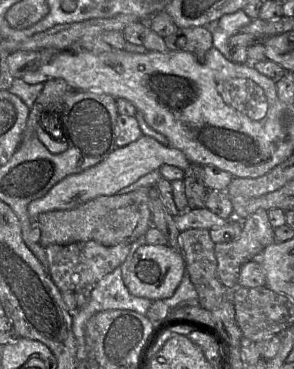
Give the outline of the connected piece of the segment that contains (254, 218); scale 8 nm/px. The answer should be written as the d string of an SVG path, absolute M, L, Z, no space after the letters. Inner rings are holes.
M258 210L243 220L239 238L228 243L215 243L217 276L228 290L239 286L242 266L258 259L267 246L276 242L274 230L268 211Z

